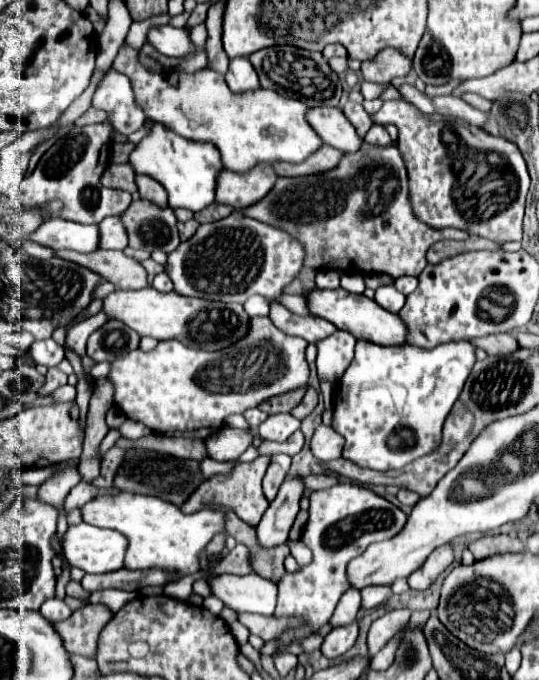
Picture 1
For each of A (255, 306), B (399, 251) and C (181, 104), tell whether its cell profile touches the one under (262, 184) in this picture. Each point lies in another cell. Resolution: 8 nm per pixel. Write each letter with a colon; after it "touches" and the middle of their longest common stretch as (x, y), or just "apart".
A: apart
B: touches (262, 199)
C: touches (249, 170)

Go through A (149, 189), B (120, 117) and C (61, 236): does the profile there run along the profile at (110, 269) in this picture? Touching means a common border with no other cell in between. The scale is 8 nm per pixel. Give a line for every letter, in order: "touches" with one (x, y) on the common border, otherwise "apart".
A: apart
B: apart
C: touches (76, 250)

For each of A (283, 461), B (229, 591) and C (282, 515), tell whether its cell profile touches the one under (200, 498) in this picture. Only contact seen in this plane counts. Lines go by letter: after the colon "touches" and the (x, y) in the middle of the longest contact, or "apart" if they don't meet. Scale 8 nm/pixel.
A: touches (262, 481)
B: apart
C: touches (263, 514)

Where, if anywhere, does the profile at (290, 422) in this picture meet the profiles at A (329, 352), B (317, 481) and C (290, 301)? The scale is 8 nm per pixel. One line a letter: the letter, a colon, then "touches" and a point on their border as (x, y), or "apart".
A: apart
B: apart
C: apart

